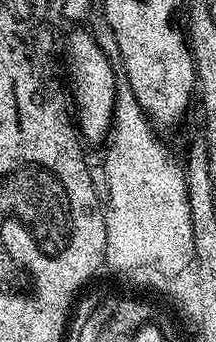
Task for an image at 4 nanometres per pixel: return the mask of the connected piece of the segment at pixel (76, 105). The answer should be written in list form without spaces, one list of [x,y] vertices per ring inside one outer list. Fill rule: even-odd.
[[[78,28],[70,38],[70,51],[64,54],[64,58],[70,61],[70,78],[68,74],[68,94],[72,99],[72,110],[76,115],[78,133],[83,143],[105,143],[110,137],[114,125],[114,109],[116,108],[116,96],[120,78],[114,75],[115,63],[100,48],[100,44],[94,39],[93,33]]]

